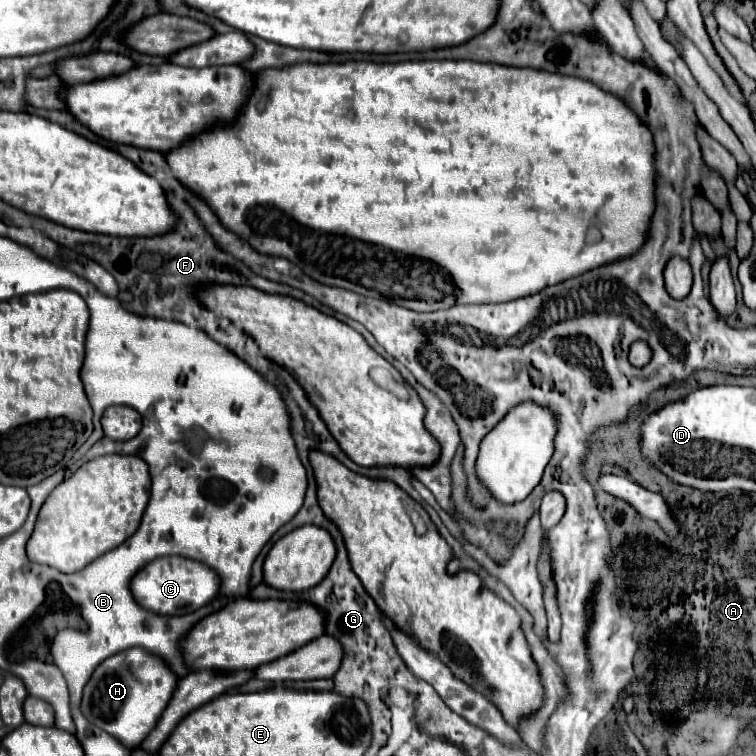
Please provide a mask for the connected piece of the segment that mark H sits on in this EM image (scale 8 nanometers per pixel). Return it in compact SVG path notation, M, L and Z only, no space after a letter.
M131 647L105 659L95 669L83 691L81 711L89 723L133 749L139 747L139 743L143 743L143 739L155 729L161 713L173 697L175 687L177 675L171 671L167 661L141 647Z

